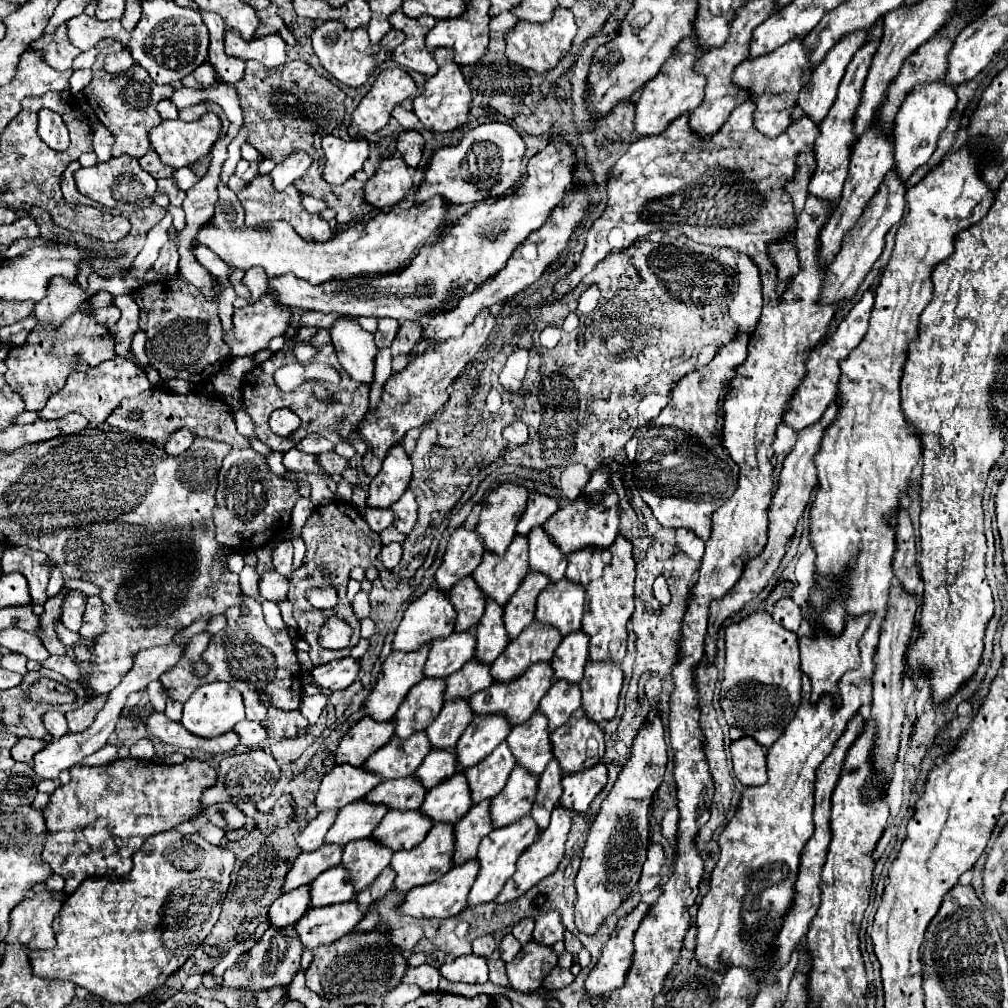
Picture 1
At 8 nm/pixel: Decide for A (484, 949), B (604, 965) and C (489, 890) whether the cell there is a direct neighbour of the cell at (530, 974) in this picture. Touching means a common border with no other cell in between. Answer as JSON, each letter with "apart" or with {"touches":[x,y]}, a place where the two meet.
{"A":"apart","B":"apart","C":"apart"}

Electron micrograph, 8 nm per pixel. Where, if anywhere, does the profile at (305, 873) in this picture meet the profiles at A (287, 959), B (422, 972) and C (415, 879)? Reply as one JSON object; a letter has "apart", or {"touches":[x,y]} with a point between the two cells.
{"A":"apart","B":"apart","C":"apart"}

